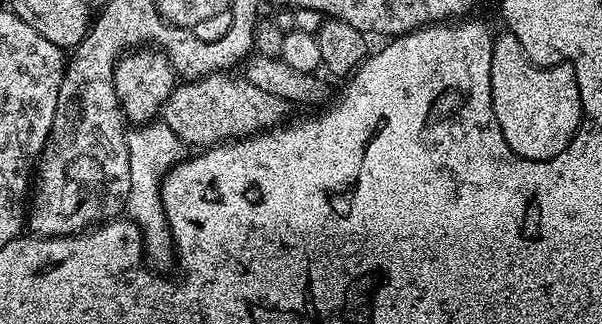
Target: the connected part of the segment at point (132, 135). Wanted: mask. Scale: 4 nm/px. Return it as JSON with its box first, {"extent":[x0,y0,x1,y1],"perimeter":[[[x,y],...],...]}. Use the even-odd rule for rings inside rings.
{"extent":[127,120,183,268],"perimeter":[[[163,120],[137,124],[132,129],[133,131],[130,129],[127,134],[129,144],[127,214],[129,210],[128,217],[133,225],[140,230],[143,254],[148,265],[153,268],[161,268],[157,266],[172,267],[175,262],[173,235],[165,220],[165,209],[161,203],[159,183],[166,168],[182,161],[183,143],[179,136],[175,136],[175,132],[171,132],[171,128]]]}

